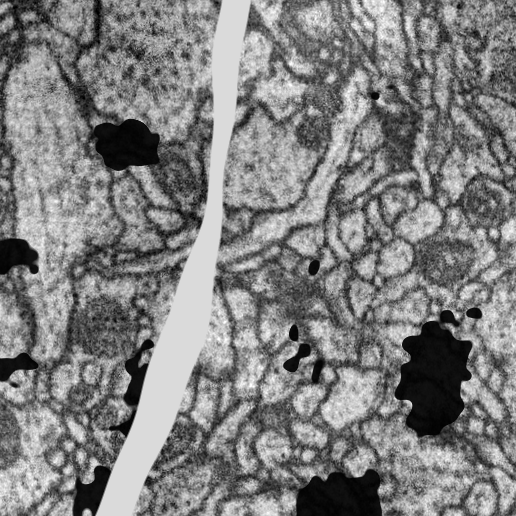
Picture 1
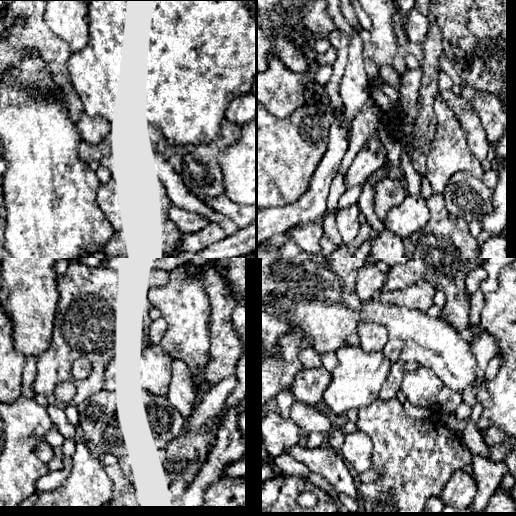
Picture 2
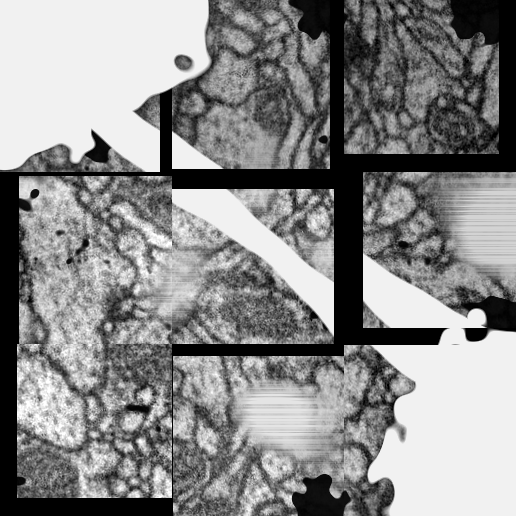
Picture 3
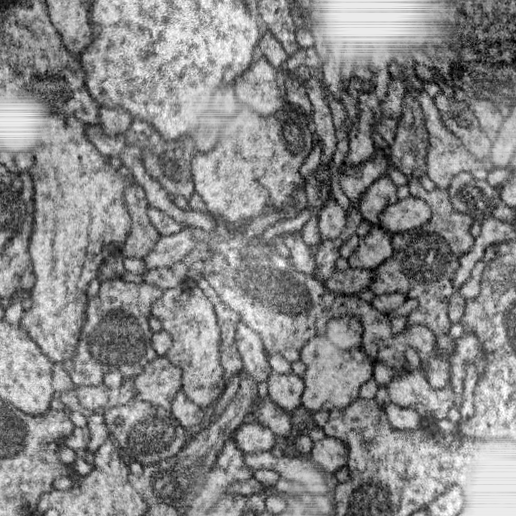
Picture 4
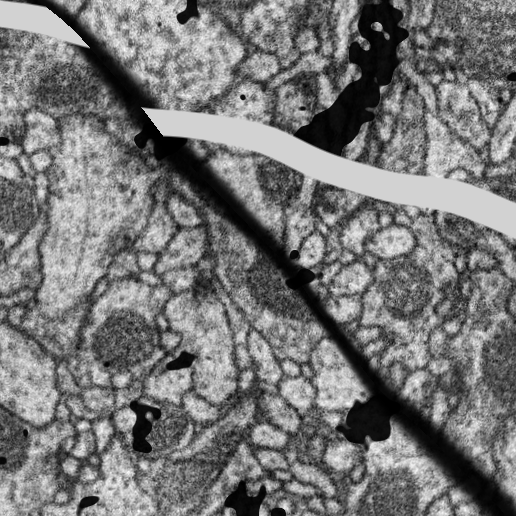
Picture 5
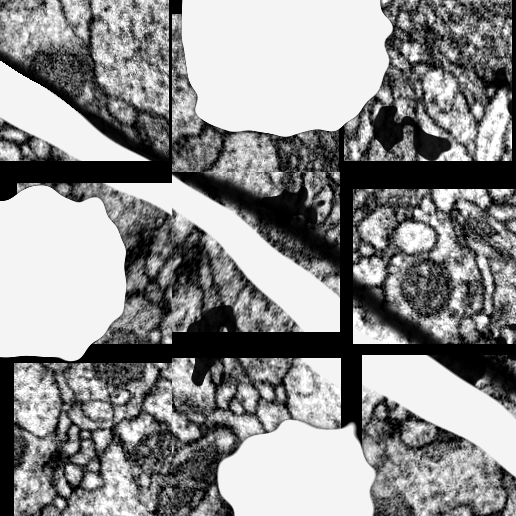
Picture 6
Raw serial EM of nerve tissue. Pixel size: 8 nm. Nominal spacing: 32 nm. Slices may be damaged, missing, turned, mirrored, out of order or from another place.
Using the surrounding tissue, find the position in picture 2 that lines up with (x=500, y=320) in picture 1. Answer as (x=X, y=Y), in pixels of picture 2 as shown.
(x=508, y=309)

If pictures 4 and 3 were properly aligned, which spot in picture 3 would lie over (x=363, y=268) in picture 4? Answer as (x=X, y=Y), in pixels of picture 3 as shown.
(x=389, y=226)

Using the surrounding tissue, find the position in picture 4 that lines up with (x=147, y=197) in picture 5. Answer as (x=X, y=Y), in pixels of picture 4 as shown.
(x=126, y=204)

